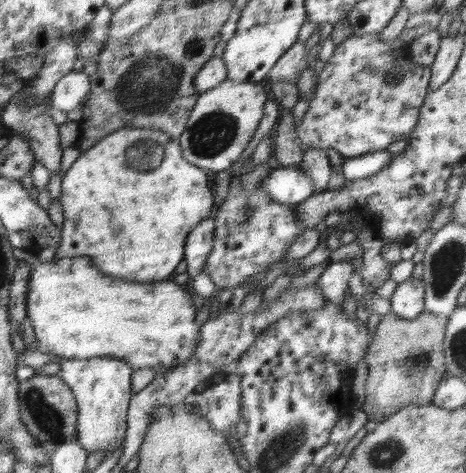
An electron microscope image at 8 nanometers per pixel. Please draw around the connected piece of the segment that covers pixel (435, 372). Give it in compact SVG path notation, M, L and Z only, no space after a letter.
M391 311L381 316L365 355L369 374L361 409L368 415L367 419L381 423L411 404L433 404L434 390L447 373L443 345L447 319L448 316L427 311L412 320L401 318Z

